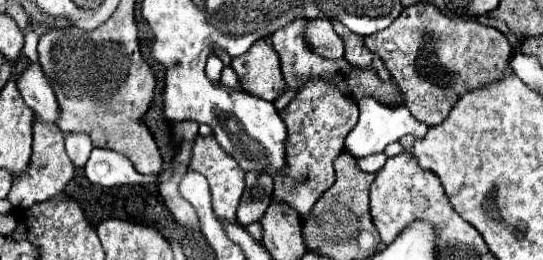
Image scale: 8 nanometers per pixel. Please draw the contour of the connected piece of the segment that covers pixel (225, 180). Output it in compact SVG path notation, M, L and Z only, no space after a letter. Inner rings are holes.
M198 137L194 141L194 149L192 149L192 163L190 169L204 173L204 177L210 183L210 191L212 191L212 207L216 217L228 219L228 221L236 221L236 209L244 191L244 171L240 169L240 165L228 155L224 153L218 145L214 137Z

